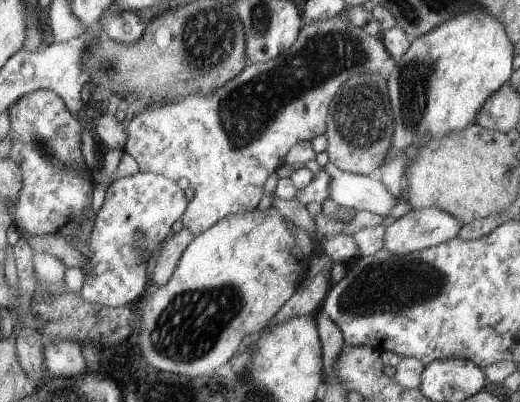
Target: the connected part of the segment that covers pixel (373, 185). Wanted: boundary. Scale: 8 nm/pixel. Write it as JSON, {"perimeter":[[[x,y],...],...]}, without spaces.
{"perimeter":[[[330,161],[323,170],[328,172],[330,179],[329,197],[342,208],[365,209],[384,218],[398,203],[399,198],[376,176],[345,172]]]}

